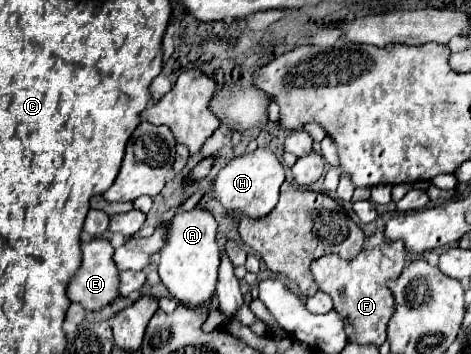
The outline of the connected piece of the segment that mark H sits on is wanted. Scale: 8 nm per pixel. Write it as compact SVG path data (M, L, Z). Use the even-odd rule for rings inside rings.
M256 148L254 152L246 152L242 156L232 158L218 172L214 188L218 194L218 202L226 210L232 210L236 220L240 220L242 216L250 216L252 220L258 220L270 214L270 210L276 206L278 192L284 180L286 180L286 170L276 158L276 154L270 148Z

